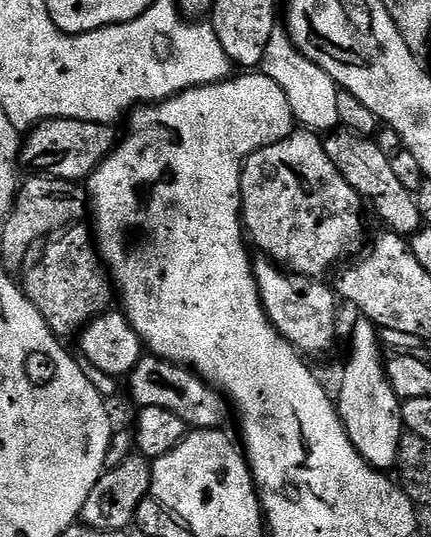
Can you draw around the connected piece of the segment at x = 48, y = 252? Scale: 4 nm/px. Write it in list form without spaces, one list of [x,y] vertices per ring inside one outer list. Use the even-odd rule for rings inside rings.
[[[71,226],[50,242],[45,244],[47,247],[43,249],[42,256],[31,265],[30,272],[29,267],[25,272],[24,290],[55,335],[77,336],[92,320],[111,310],[110,302],[115,302],[116,291],[89,226]]]

